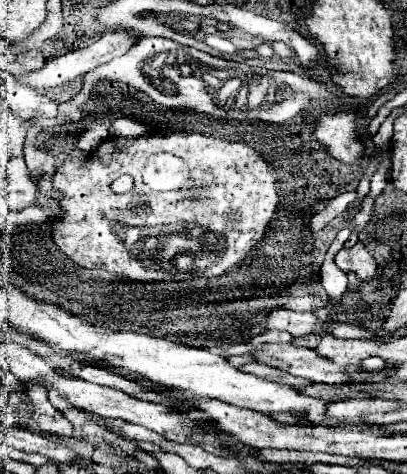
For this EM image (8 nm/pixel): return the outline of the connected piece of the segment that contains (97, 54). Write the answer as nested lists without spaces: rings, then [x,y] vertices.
[[[124,26],[108,28],[108,30],[106,30],[106,32],[104,32],[104,34],[102,34],[94,44],[90,44],[90,46],[86,46],[86,48],[80,48],[80,50],[76,50],[76,52],[70,52],[70,54],[64,54],[64,56],[58,56],[58,58],[54,58],[54,60],[46,62],[46,64],[44,64],[44,68],[40,68],[40,70],[36,70],[36,72],[30,72],[28,76],[20,78],[20,82],[24,82],[24,86],[52,88],[52,86],[58,86],[58,84],[62,84],[62,82],[74,80],[76,76],[84,76],[86,72],[94,70],[96,66],[106,64],[106,62],[114,60],[116,56],[126,54],[126,52],[134,46],[136,36],[138,36],[138,34],[134,34],[134,30],[124,28]]]

